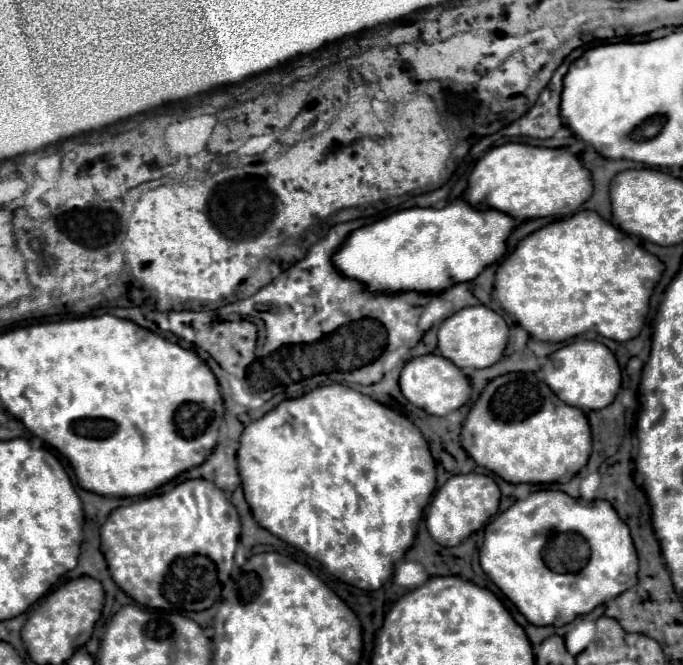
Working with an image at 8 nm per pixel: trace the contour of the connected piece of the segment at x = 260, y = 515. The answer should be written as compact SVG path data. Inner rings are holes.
M338 383L282 401L244 429L238 449L238 473L256 523L288 545L304 551L308 557L320 561L336 579L370 591L380 589L392 577L394 563L410 549L418 521L436 489L434 467L428 443L412 421L376 403L368 395Z

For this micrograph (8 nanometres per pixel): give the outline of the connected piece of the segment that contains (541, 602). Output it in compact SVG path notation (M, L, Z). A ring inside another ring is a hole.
M542 489L542 491L530 493L526 499L516 501L512 507L508 507L504 513L500 513L498 517L494 517L494 519L486 525L486 529L484 529L484 545L482 545L482 549L480 549L480 565L482 565L484 573L494 581L494 585L518 607L518 611L520 611L532 625L554 625L558 619L562 619L560 625L568 625L568 623L572 623L576 617L590 613L594 607L606 603L608 599L618 597L618 595L624 593L628 587L634 587L634 585L636 585L636 571L638 571L638 557L636 557L636 549L634 549L632 539L630 539L628 525L618 517L618 513L614 511L614 507L612 507L608 501L588 501L588 503L586 503L586 501L574 499L574 497L570 497L570 495L562 493L562 491ZM550 531L578 531L580 535L576 535L576 533L556 533L556 535L552 535L552 537L548 539L548 533L550 533Z

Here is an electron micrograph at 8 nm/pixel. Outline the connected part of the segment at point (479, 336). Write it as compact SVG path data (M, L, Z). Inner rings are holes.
M484 305L466 307L448 317L438 329L438 353L452 361L456 367L490 367L494 365L506 347L508 341L508 325L504 319Z

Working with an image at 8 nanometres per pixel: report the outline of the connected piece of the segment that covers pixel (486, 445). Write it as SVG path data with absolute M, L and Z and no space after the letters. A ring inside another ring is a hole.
M508 373L492 379L472 405L460 443L476 465L508 483L568 483L588 463L592 451L586 415L560 403L534 373Z

